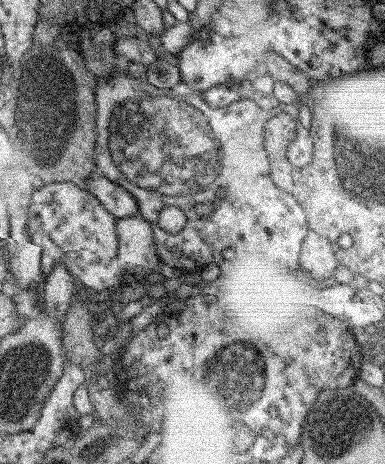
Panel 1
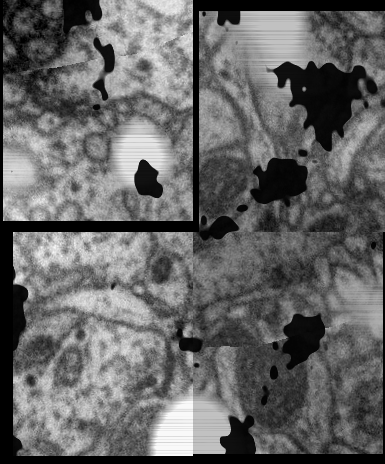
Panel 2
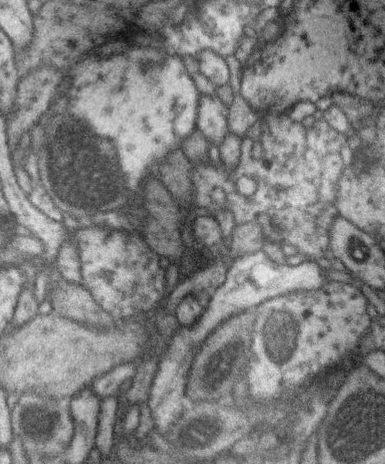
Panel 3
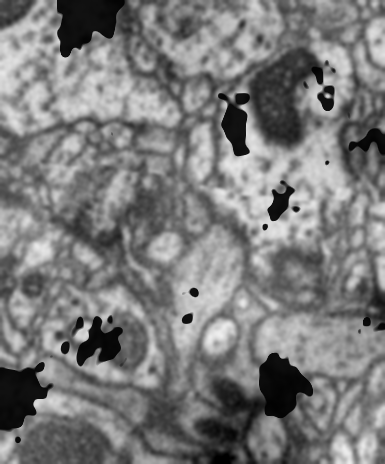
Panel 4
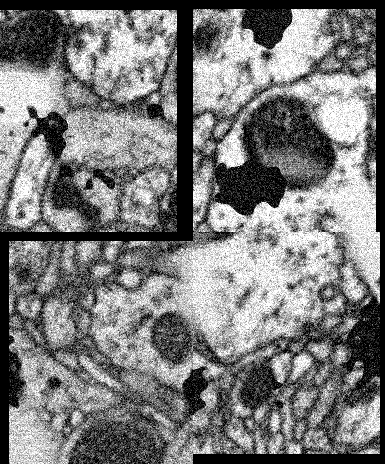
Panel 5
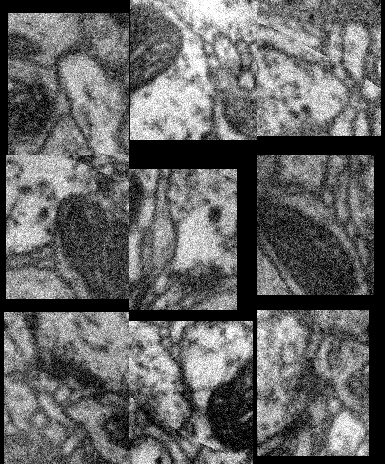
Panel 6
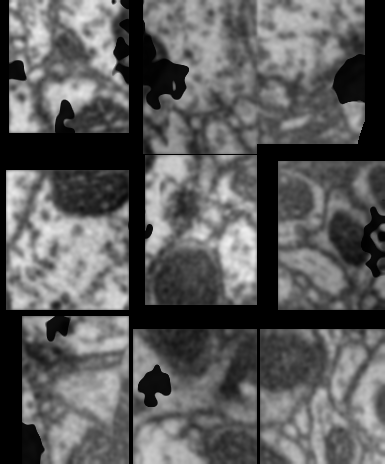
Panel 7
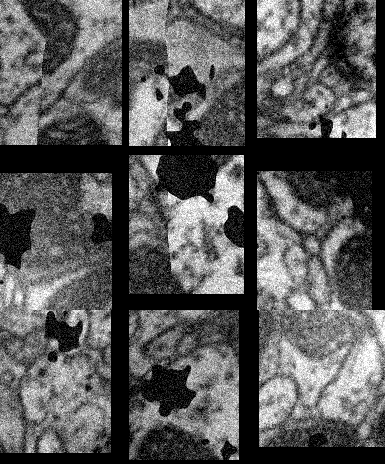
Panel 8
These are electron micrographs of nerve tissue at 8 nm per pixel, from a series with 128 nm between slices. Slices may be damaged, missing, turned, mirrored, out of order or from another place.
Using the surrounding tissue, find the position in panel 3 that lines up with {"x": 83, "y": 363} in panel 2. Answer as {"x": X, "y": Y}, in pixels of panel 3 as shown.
{"x": 292, "y": 352}

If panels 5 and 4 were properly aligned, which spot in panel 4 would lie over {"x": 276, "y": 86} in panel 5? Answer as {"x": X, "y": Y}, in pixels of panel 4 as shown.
{"x": 258, "y": 66}

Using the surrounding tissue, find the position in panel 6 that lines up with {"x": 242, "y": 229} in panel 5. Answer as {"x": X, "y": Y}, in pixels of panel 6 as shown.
{"x": 171, "y": 135}

